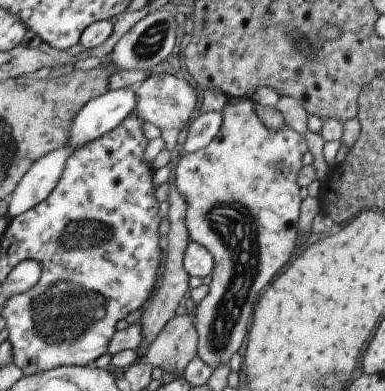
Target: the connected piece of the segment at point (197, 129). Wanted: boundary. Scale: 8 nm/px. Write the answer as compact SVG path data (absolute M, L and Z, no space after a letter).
M204 112L187 123L186 138L182 148L186 153L194 153L210 143L222 124L220 112Z

